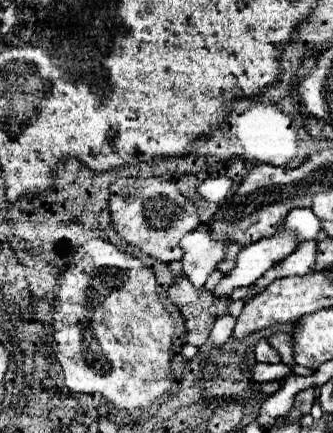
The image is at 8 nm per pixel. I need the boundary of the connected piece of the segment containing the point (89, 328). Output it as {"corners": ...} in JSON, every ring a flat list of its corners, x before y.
{"corners":[[90,239,84,243,74,255,72,267,60,281,60,293,54,303,52,317,52,351,68,375,70,391,100,395,124,413,150,411,152,405,170,393,174,385,172,359,176,355,172,349,174,319,170,311,160,303,154,269,146,267,138,257,120,251,116,245,104,239]]}

